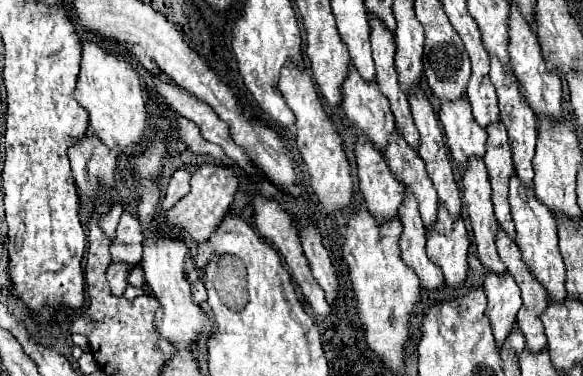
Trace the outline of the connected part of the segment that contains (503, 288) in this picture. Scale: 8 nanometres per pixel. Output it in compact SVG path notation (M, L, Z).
M487 272L483 290L487 296L487 318L491 322L495 342L501 348L517 322L517 312L523 304L521 292L513 276L505 274L503 278L499 278L491 272Z

